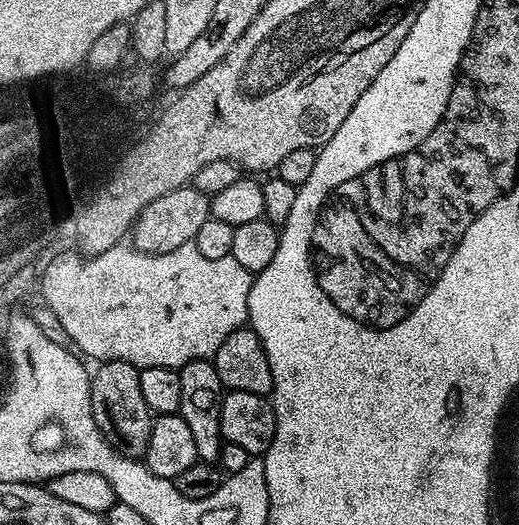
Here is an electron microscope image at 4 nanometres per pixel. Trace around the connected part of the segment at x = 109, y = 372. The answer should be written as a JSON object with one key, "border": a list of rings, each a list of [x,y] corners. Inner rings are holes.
{"border":[[[108,360],[97,365],[90,378],[92,418],[104,434],[104,438],[123,456],[142,458],[146,455],[152,423],[152,413],[144,394],[140,394],[139,369],[128,362]]]}

